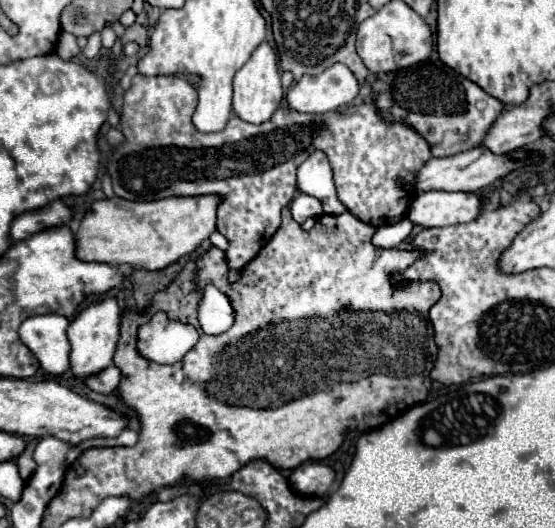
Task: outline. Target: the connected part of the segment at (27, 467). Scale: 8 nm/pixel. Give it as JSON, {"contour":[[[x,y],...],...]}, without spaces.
{"contour":[[[28,445],[28,449],[16,459],[16,465],[20,467],[20,477],[24,481],[36,471],[36,461],[32,459],[32,451],[34,451],[34,445]]]}

